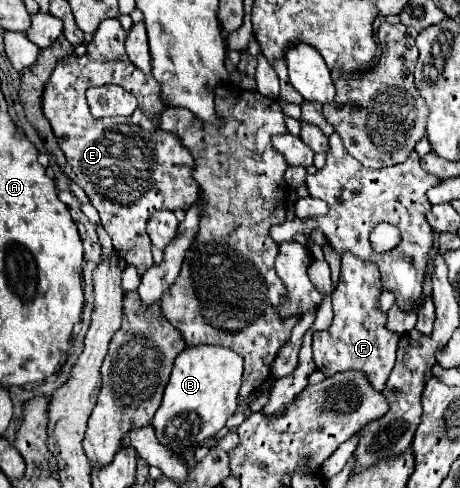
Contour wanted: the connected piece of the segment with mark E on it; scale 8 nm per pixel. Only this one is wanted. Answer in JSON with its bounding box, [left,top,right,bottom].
[42,18,200,274]

